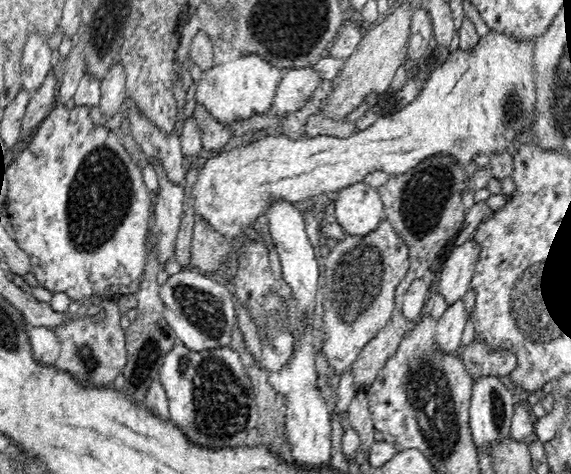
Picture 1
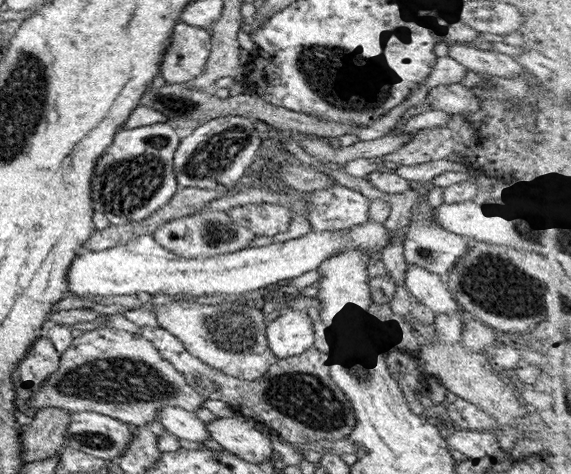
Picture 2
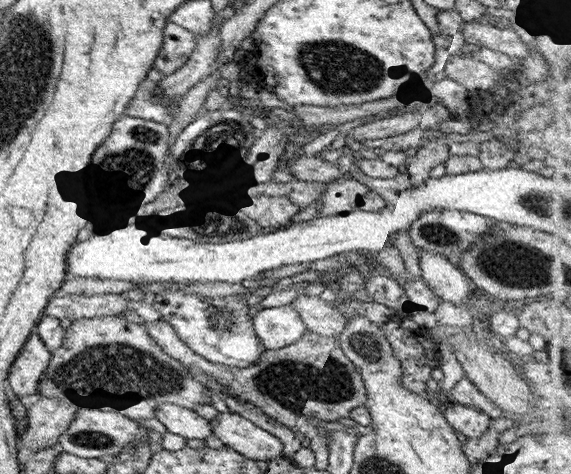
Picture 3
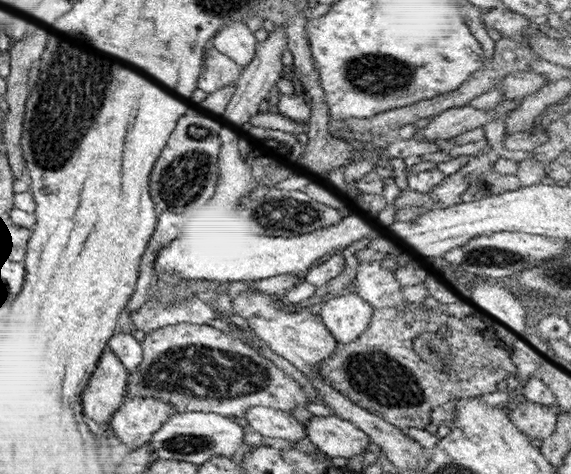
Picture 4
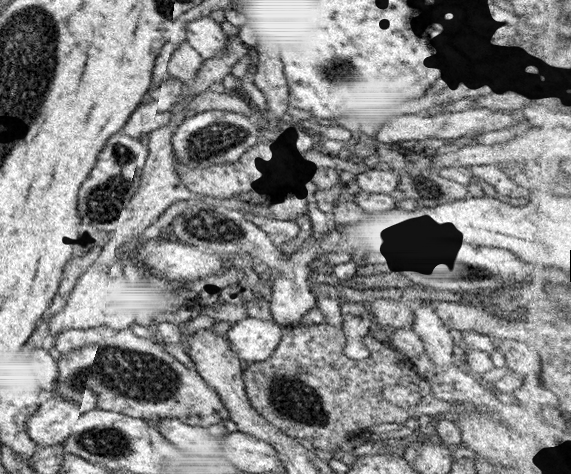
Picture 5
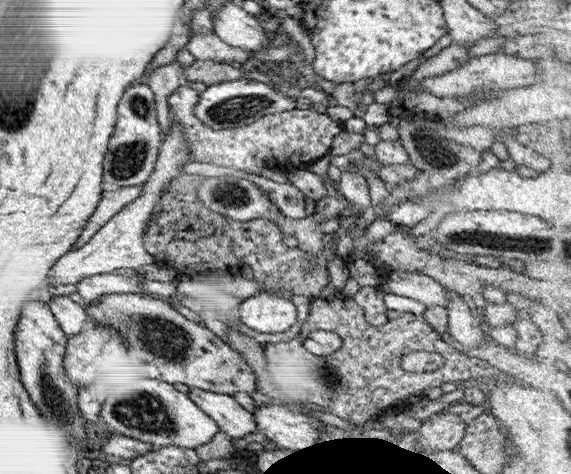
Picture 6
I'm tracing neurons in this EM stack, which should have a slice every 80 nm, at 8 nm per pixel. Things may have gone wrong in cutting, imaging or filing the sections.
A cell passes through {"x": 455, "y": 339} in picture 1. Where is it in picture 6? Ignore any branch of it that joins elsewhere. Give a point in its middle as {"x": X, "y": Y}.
{"x": 223, "y": 409}

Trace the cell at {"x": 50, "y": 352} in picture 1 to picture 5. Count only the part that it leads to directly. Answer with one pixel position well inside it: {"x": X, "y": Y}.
{"x": 202, "y": 35}

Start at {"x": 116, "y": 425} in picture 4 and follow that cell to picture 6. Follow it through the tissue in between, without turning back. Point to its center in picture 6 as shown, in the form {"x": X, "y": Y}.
{"x": 101, "y": 349}

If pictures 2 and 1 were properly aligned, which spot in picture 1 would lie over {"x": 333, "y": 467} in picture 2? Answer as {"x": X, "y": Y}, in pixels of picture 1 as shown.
{"x": 494, "y": 167}

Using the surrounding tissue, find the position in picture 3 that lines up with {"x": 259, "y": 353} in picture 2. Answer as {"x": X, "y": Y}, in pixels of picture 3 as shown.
{"x": 251, "y": 339}

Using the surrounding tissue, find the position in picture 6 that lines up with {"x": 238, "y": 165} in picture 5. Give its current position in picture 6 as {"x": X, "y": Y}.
{"x": 252, "y": 133}

